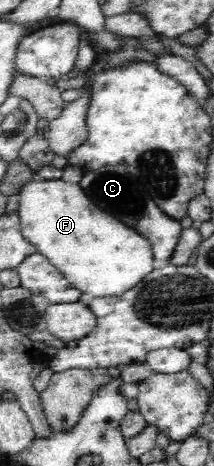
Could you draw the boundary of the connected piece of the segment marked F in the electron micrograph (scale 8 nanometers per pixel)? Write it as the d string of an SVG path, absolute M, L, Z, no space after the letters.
M45 179L40 182L31 181L22 188L19 195L22 234L34 244L38 253L46 257L72 283L74 289L80 291L83 298L120 296L154 270L154 252L147 238L94 206L79 183Z

